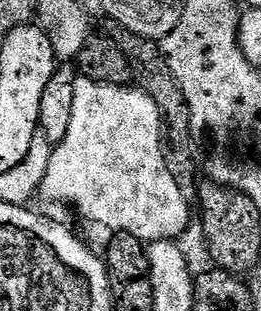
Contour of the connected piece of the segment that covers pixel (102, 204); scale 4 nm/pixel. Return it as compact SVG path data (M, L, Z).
M76 77L73 120L69 132L51 151L42 193L76 206L91 222L108 226L108 231L137 236L144 244L179 240L191 222L188 195L181 192L163 155L163 119L154 100L141 88L106 86L92 78Z

